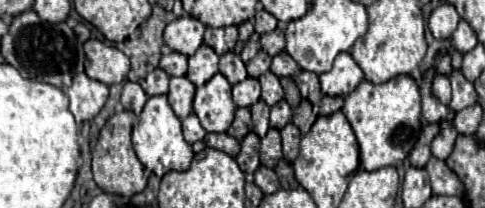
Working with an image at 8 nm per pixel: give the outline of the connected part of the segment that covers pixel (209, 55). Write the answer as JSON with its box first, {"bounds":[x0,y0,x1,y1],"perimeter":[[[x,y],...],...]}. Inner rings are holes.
{"bounds":[186,45,218,85],"perimeter":[[[200,45],[200,49],[190,57],[190,67],[188,67],[188,73],[186,77],[196,85],[204,85],[212,75],[218,73],[218,55],[212,47],[208,45]]]}

